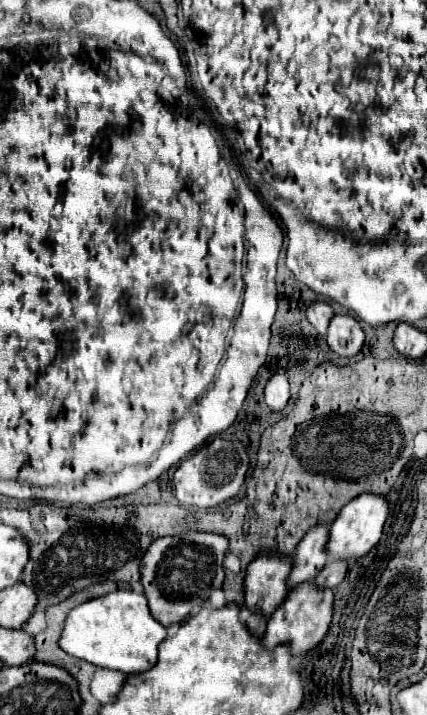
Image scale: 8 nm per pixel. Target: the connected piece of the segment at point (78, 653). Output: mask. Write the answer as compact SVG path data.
M116 590L72 608L66 616L58 646L68 656L90 662L98 668L134 674L146 672L156 664L158 644L164 638L166 628L152 618L146 598L132 590Z

